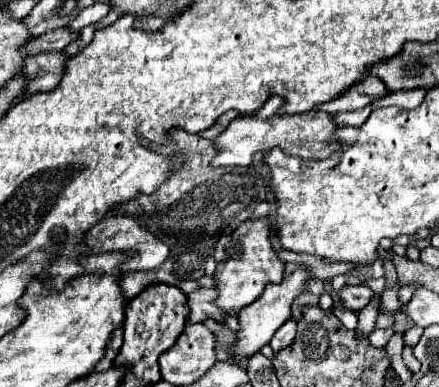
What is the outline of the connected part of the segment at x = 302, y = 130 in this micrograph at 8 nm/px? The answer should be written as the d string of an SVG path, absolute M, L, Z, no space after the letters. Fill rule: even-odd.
M273 95L271 96L271 98L269 98L266 101L266 111L264 110L264 106L263 105L263 110L262 110L262 114L266 114L265 117L263 117L263 115L261 115L261 111L259 111L259 113L257 113L257 115L243 115L243 117L237 117L237 119L233 119L233 121L231 121L231 123L229 123L229 127L227 127L227 129L225 129L225 131L223 131L223 133L221 133L221 135L219 135L219 137L215 137L215 139L213 139L213 147L215 147L215 149L217 149L217 155L215 155L215 157L213 157L213 161L211 161L211 167L233 167L233 165L241 165L241 167L245 167L245 165L251 165L252 164L252 157L253 157L253 153L257 153L257 151L269 151L271 149L273 149L273 147L279 147L279 149L281 149L281 151L285 151L285 153L287 153L287 155L293 155L293 157L303 157L303 159L325 159L325 157L329 157L329 155L331 155L331 151L337 151L337 149L339 149L339 143L335 143L335 127L337 127L337 125L335 125L335 121L333 121L333 117L331 117L331 115L329 115L329 113L323 113L323 111L307 111L307 113L301 113L301 115L288 115L288 114L279 114L278 110L284 105L284 100L279 97L278 95Z

